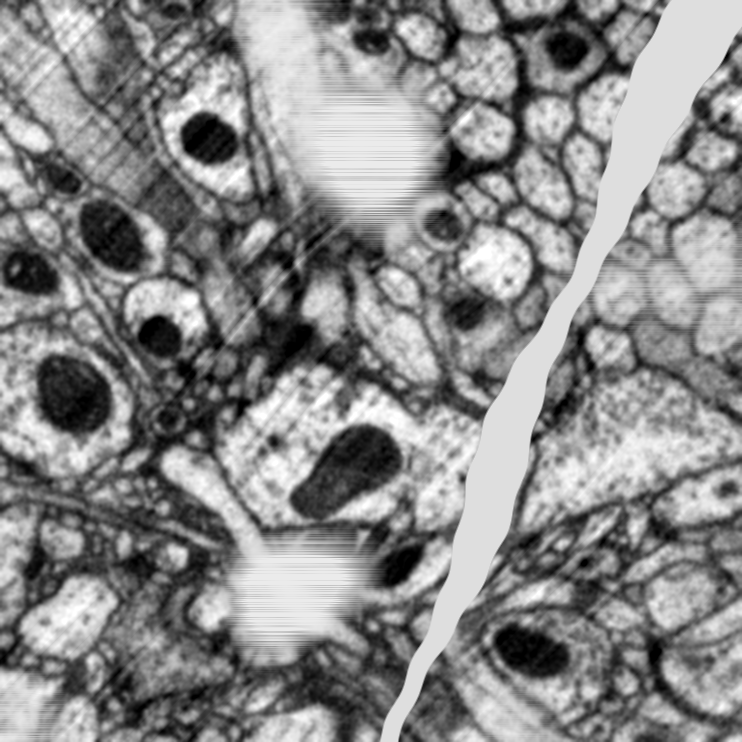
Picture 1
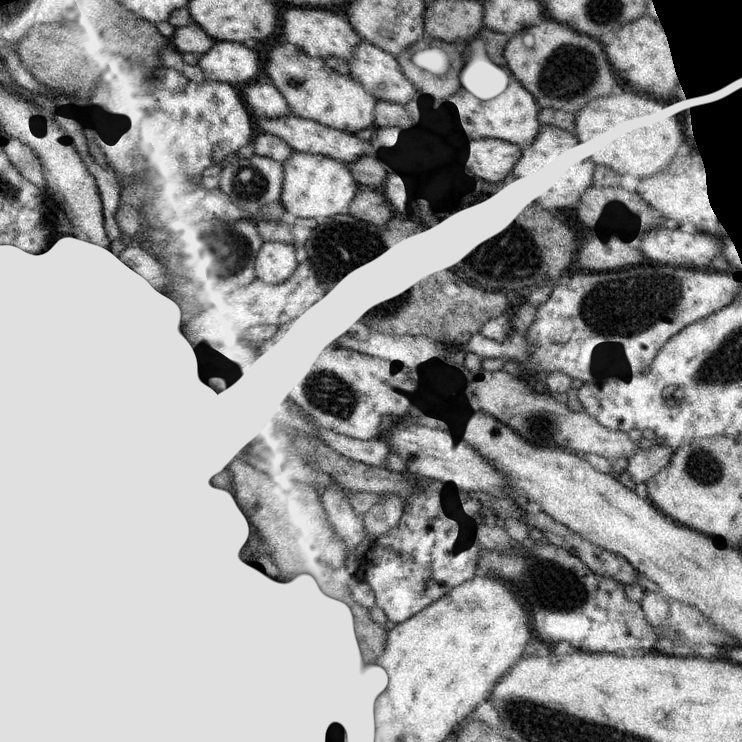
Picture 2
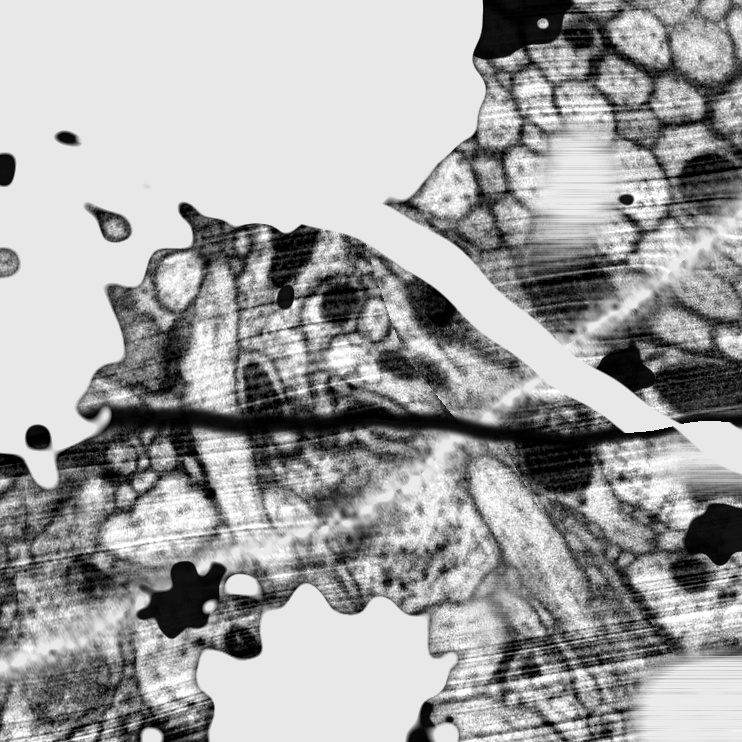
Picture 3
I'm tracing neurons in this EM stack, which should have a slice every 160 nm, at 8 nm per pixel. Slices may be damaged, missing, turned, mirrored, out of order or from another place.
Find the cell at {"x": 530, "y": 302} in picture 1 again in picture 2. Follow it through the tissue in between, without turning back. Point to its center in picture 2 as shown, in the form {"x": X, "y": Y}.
{"x": 371, "y": 206}

